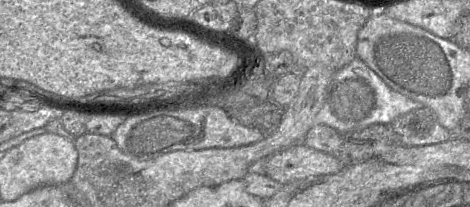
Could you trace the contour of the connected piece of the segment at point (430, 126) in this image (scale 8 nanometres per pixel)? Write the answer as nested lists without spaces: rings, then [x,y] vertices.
[[[427,107],[398,116],[390,126],[407,146],[442,143],[452,138],[452,133],[438,122],[434,112]]]

